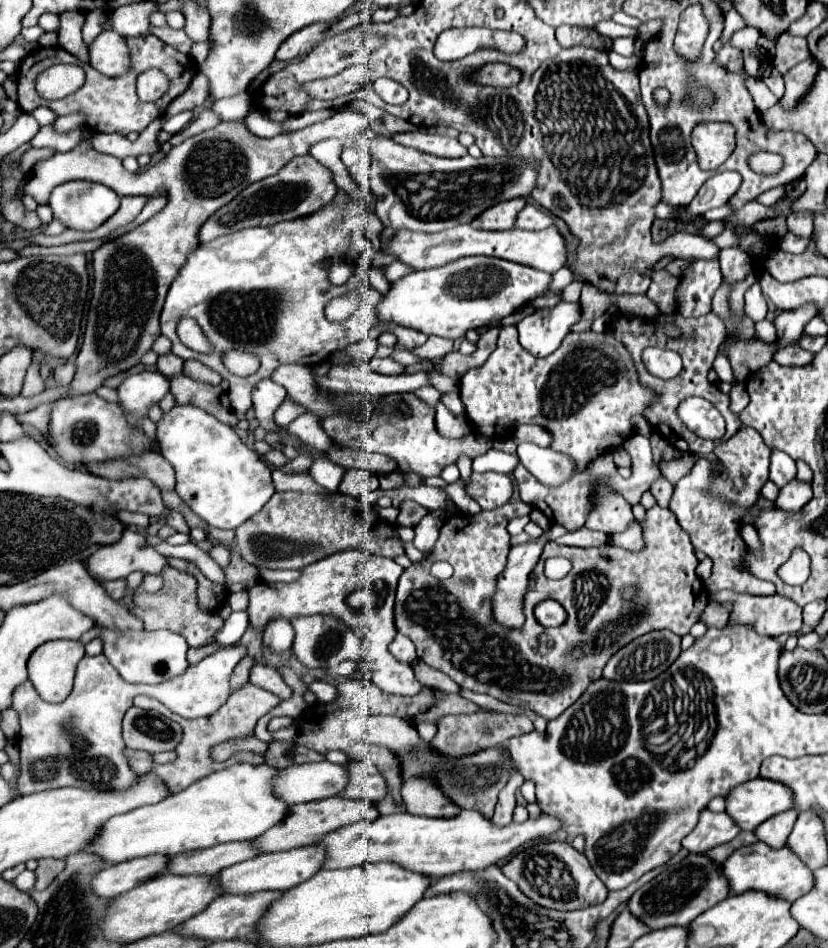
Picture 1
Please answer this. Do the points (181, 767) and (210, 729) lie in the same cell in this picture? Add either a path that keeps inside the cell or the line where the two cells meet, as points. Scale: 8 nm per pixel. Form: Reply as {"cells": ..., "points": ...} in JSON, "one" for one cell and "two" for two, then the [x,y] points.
{"cells":"one","points":[[194,745]]}

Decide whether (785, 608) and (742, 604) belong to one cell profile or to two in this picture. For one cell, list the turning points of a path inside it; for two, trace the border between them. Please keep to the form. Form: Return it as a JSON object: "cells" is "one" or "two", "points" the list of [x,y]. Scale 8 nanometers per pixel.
{"cells":"one","points":[[769,617]]}

